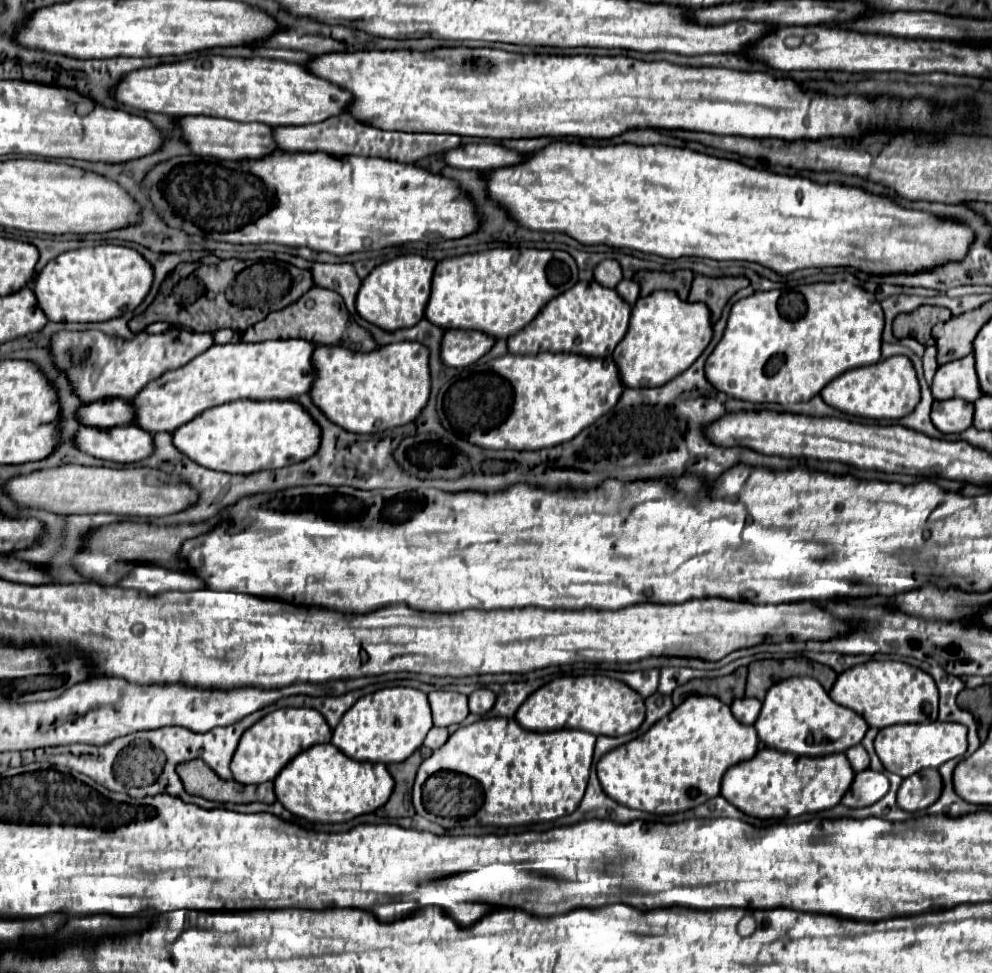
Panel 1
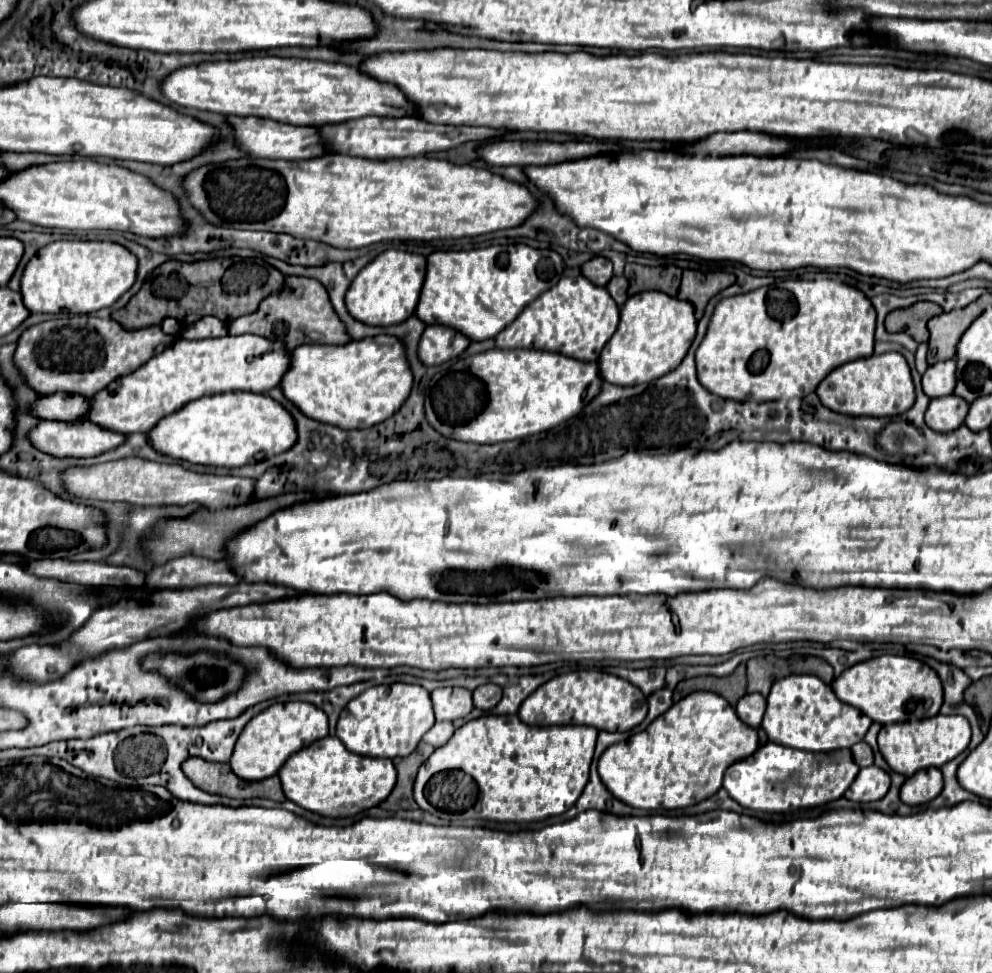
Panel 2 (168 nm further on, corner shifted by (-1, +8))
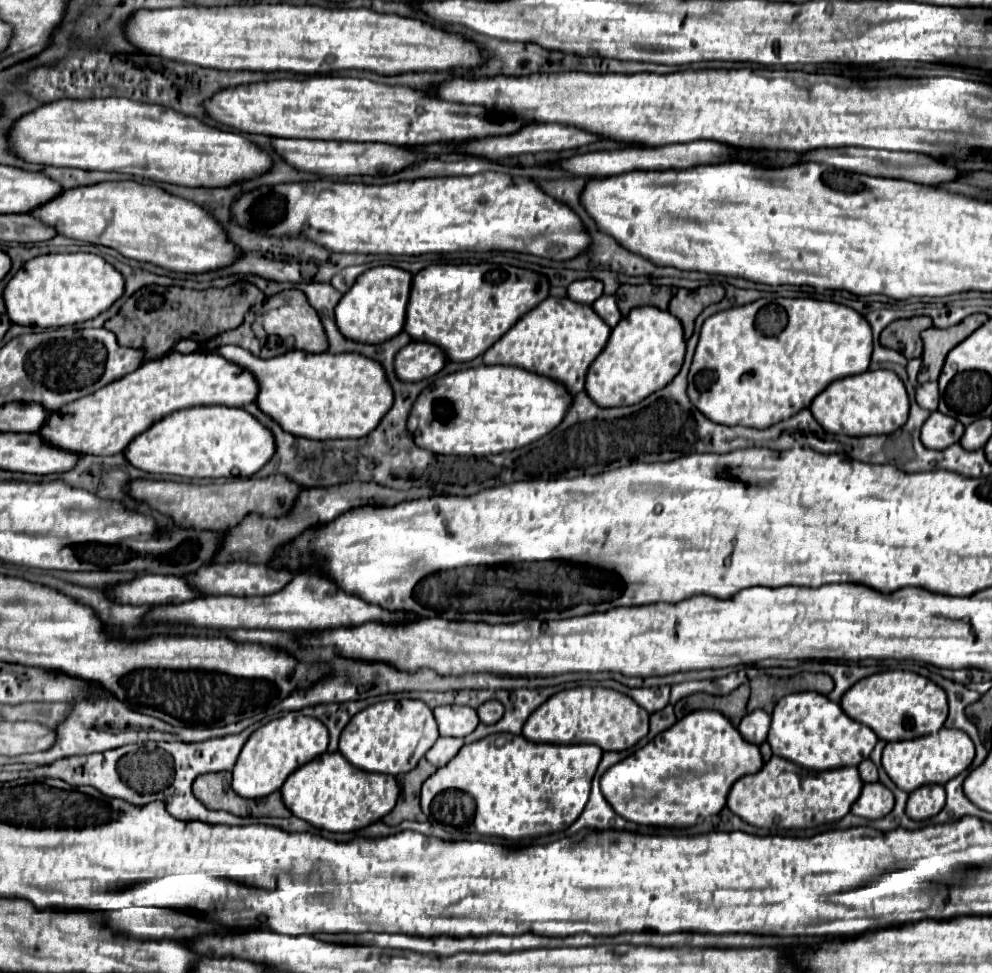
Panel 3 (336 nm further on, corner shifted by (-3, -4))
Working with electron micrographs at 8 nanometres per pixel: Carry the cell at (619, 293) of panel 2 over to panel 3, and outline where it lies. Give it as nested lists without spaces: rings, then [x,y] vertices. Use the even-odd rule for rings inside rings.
[[[600,296],[592,306],[594,306],[594,310],[598,312],[598,316],[602,316],[602,320],[604,320],[608,326],[612,326],[612,328],[614,328],[614,326],[618,324],[618,320],[622,318],[614,296]]]

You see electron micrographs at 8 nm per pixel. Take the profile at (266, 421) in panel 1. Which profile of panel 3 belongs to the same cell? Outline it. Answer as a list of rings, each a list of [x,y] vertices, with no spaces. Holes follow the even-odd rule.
[[[198,406],[174,412],[174,416],[166,416],[164,420],[156,422],[142,436],[132,440],[124,454],[130,464],[150,474],[174,474],[184,478],[246,478],[256,474],[272,460],[276,454],[276,440],[274,434],[244,408]]]

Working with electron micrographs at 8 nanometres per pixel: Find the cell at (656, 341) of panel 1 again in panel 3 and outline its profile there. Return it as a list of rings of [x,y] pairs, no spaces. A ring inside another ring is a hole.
[[[656,306],[634,308],[628,316],[624,316],[618,322],[618,326],[610,334],[606,348],[602,350],[598,360],[594,360],[594,364],[590,366],[590,372],[586,376],[586,392],[596,404],[602,404],[602,408],[636,404],[638,400],[644,400],[646,396],[654,394],[658,388],[664,388],[680,372],[684,356],[686,356],[686,338],[684,338],[682,322],[676,316]]]

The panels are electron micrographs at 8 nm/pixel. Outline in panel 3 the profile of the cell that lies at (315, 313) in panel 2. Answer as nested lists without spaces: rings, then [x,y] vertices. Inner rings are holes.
[[[292,288],[292,290],[280,292],[280,298],[284,300],[282,306],[268,308],[266,312],[262,312],[260,308],[254,308],[250,312],[250,316],[246,316],[242,326],[214,338],[212,342],[206,344],[206,348],[212,352],[212,350],[216,350],[216,346],[234,344],[234,346],[240,346],[240,348],[252,352],[258,358],[276,358],[290,350],[302,350],[302,352],[312,352],[312,354],[328,352],[328,346],[330,346],[328,336],[322,328],[318,312],[310,306],[306,294],[302,290]]]

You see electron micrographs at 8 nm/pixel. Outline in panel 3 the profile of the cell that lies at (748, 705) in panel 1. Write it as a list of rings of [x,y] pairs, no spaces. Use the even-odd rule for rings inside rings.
[[[754,710],[746,714],[738,726],[742,738],[752,744],[762,744],[766,740],[768,728],[770,728],[770,716],[764,710]]]

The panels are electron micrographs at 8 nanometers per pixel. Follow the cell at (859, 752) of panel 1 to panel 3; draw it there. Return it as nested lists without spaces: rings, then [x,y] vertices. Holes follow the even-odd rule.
[[[864,760],[860,766],[858,766],[858,772],[860,772],[860,778],[864,782],[876,782],[878,780],[878,772],[876,772],[876,766],[872,764],[872,760]]]

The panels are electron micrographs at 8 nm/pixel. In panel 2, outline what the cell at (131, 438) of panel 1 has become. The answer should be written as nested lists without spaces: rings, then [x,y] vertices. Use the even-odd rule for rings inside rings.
[[[44,420],[44,422],[38,422],[28,432],[28,440],[36,450],[50,454],[50,456],[56,456],[56,458],[72,458],[72,456],[74,458],[88,458],[88,456],[98,456],[110,448],[120,446],[126,440],[126,436],[104,430],[104,428],[100,428],[88,420],[72,420],[72,422]]]

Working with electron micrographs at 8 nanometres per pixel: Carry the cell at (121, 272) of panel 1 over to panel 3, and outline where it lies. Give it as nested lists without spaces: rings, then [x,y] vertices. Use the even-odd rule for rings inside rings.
[[[46,254],[28,260],[6,284],[4,300],[10,320],[22,326],[58,328],[86,322],[108,310],[124,294],[124,276],[96,254]]]

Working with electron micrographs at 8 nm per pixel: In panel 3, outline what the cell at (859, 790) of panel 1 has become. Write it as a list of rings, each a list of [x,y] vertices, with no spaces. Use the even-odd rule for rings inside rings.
[[[870,782],[864,784],[862,794],[852,806],[852,814],[862,816],[866,820],[882,818],[894,808],[894,796],[882,782]]]

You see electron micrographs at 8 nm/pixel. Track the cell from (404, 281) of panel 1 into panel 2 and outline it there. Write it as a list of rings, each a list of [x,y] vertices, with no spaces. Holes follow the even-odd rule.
[[[400,250],[382,252],[370,264],[366,264],[352,280],[344,298],[348,314],[370,326],[390,326],[404,322],[416,310],[418,296],[424,284],[424,274],[426,274],[424,256]]]

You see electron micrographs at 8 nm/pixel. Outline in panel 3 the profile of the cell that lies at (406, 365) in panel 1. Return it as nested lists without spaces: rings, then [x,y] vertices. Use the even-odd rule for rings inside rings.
[[[220,346],[218,354],[254,372],[260,394],[258,406],[294,436],[310,440],[368,436],[394,404],[394,392],[384,366],[358,352],[308,354],[286,352],[274,360],[258,360],[238,346]]]

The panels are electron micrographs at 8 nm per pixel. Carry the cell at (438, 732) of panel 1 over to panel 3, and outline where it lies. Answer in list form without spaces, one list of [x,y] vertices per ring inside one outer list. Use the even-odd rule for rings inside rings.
[[[438,738],[436,744],[426,752],[426,760],[430,760],[434,766],[440,768],[448,764],[462,746],[464,746],[462,738]]]

